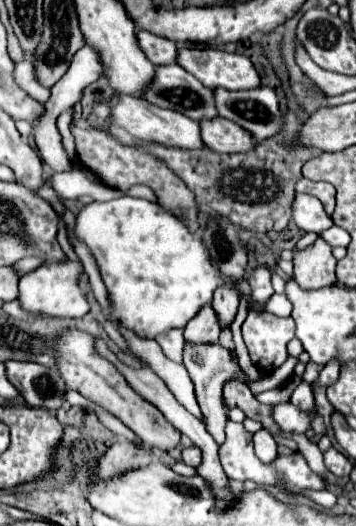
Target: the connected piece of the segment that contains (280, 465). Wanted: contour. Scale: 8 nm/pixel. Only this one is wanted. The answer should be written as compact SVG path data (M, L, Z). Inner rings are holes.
M228 420L228 424L226 424L226 442L220 446L220 462L222 462L222 468L228 474L228 478L252 480L258 486L276 486L276 488L284 490L286 494L290 494L290 496L302 494L304 490L324 490L326 488L326 482L310 470L310 466L306 464L306 460L300 452L294 452L290 456L278 456L270 464L260 462L254 454L252 434L246 432L242 424L236 424L232 420Z

